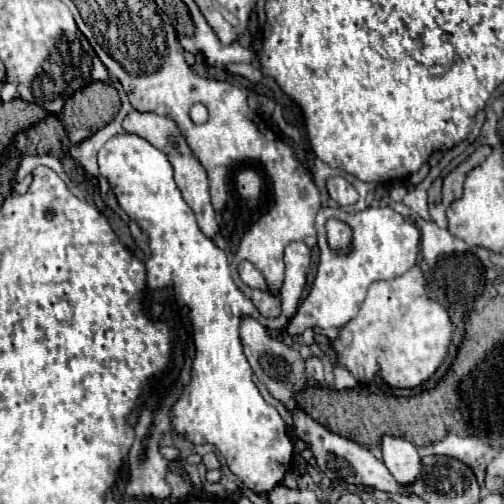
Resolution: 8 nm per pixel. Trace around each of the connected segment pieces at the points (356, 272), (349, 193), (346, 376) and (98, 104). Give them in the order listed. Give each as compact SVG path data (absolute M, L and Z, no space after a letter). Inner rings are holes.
M323 207L317 213L315 229L317 229L319 251L321 251L319 267L309 297L299 305L295 317L287 325L289 335L301 335L307 327L313 325L323 329L343 327L357 315L371 283L379 279L401 277L405 271L409 271L415 265L419 253L419 229L413 223L407 223L391 207L369 207L359 213L347 213L343 209ZM329 217L337 217L349 223L349 227L353 229L353 243L349 255L329 251L327 237L325 237L325 221Z
M331 177L327 181L327 191L329 191L331 199L337 201L341 207L351 205L351 203L355 203L359 199L355 187L351 183L347 183L343 177Z
M337 365L335 367L335 389L353 389L357 385L357 381L355 381L355 377L347 371L347 369L343 369L341 365Z
M91 83L83 91L85 109L65 109L61 111L61 123L67 133L85 129L89 133L105 127L121 109L119 93L109 83Z

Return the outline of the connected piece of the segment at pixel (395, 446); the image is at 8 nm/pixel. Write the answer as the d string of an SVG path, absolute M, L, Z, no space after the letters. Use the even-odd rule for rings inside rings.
M385 435L381 441L381 449L383 461L399 485L407 487L409 483L417 481L417 475L421 471L421 457L413 443L401 437Z

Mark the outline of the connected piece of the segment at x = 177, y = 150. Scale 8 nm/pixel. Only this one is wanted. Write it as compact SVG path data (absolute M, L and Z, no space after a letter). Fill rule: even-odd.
M131 111L125 119L123 119L123 129L127 133L133 133L133 135L139 135L143 139L147 139L153 147L165 151L165 155L169 155L169 161L175 169L175 183L179 185L181 193L183 193L183 199L189 203L189 207L195 211L195 217L197 217L197 223L201 227L201 231L207 235L207 237L215 237L215 233L219 231L217 223L215 223L215 211L213 211L213 205L209 201L209 183L207 183L207 173L203 169L203 165L199 163L199 159L191 153L179 125L169 119L169 117L163 117L163 115L157 115L157 113L141 113L141 111Z

